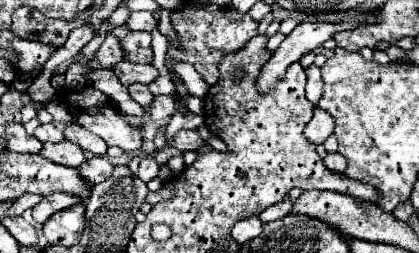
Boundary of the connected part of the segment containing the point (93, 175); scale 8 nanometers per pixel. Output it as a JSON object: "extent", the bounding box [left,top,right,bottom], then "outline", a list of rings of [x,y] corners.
{"extent":[79,157,113,185],"outline":[[[105,157],[87,159],[87,161],[79,167],[81,179],[85,179],[85,183],[89,183],[89,185],[97,185],[97,183],[105,181],[111,173],[113,173],[113,165],[111,165]]]}

